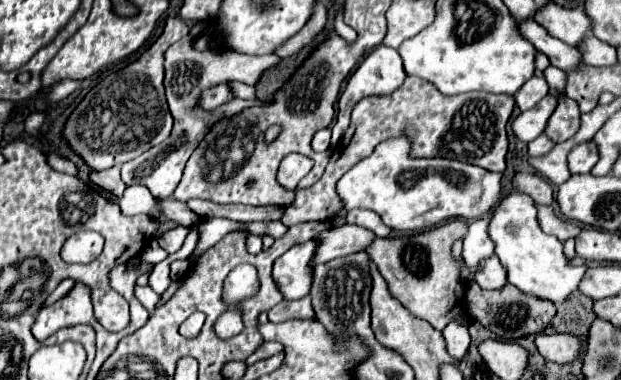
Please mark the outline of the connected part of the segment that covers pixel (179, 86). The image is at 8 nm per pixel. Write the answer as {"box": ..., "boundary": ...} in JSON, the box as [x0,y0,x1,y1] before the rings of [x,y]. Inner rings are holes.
{"box":[122,40,282,200],"boundary":[[[192,40],[174,42],[164,52],[164,74],[166,74],[164,76],[164,86],[166,86],[166,98],[168,98],[168,104],[170,104],[170,112],[174,116],[172,134],[162,144],[150,148],[142,156],[138,156],[138,158],[134,158],[134,160],[130,160],[126,164],[122,164],[122,180],[128,186],[130,184],[146,186],[152,192],[152,196],[160,198],[160,200],[172,196],[172,192],[176,190],[176,186],[178,186],[178,182],[182,178],[182,170],[184,170],[190,154],[204,140],[204,136],[210,132],[210,128],[218,120],[230,118],[230,116],[242,112],[244,108],[248,108],[248,106],[262,106],[264,104],[260,100],[236,100],[236,102],[228,102],[228,104],[220,106],[218,110],[204,112],[204,110],[198,110],[198,106],[196,106],[196,94],[200,94],[200,90],[204,86],[212,86],[212,82],[222,82],[222,80],[237,80],[244,84],[258,84],[260,76],[268,68],[274,68],[276,64],[280,64],[280,60],[282,58],[276,56],[276,54],[251,56],[246,54],[198,52],[198,50],[192,50]],[[230,108],[232,108],[232,112],[230,112]]]}

